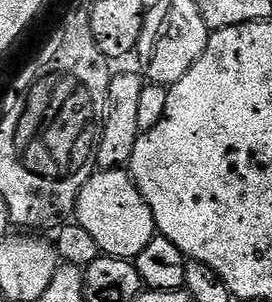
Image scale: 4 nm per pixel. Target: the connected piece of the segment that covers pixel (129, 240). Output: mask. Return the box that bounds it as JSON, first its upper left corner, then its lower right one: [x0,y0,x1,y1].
[74,169,158,260]

